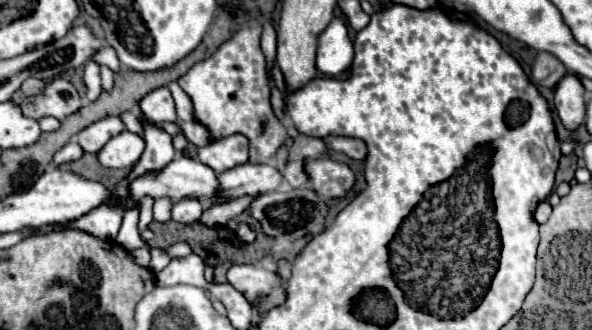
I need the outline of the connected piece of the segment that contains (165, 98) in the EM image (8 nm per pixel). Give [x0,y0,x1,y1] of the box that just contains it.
[140,88,178,124]

